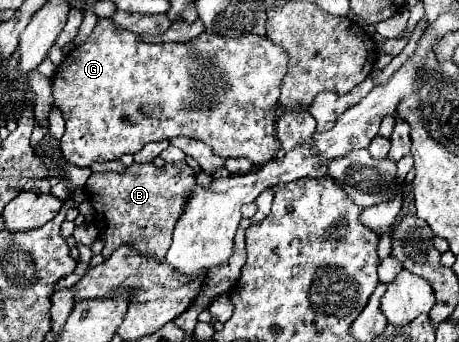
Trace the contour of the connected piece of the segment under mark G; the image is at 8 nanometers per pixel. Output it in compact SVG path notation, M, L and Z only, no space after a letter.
M99 19L95 29L91 31L91 37L87 39L87 43L73 49L65 57L65 61L57 67L57 73L53 75L55 105L61 109L61 115L65 119L65 135L61 137L63 157L77 167L89 167L93 161L105 163L105 161L119 159L123 153L133 155L151 141L165 141L165 139L171 141L175 137L193 137L193 139L209 145L213 149L213 153L217 153L223 159L245 157L245 159L253 161L253 165L265 165L265 161L271 161L277 155L277 151L281 149L277 143L277 137L275 137L275 119L277 119L275 111L277 111L277 101L279 101L279 85L287 73L287 61L289 61L289 57L279 45L275 45L267 37L259 37L259 35L241 35L241 37L229 39L229 37L221 37L217 33L201 33L199 37L191 39L189 43L143 43L143 41L139 41L137 35L133 35L125 29L117 29L111 19Z

